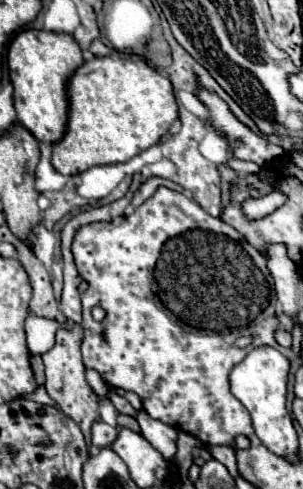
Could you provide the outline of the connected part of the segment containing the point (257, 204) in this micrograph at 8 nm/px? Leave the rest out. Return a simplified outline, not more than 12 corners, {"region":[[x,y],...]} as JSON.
{"region":[[280,191],[242,203],[246,217],[260,219],[276,211],[286,195]]}

